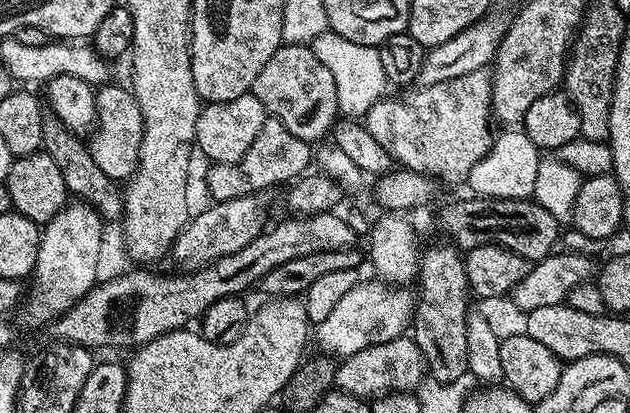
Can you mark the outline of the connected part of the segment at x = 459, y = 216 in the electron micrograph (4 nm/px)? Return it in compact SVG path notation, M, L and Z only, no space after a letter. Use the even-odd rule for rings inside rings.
M467 198L450 204L440 215L440 223L449 235L447 238L457 248L463 249L467 243L476 247L496 243L529 261L539 261L557 250L556 238L560 235L561 220L532 199Z

